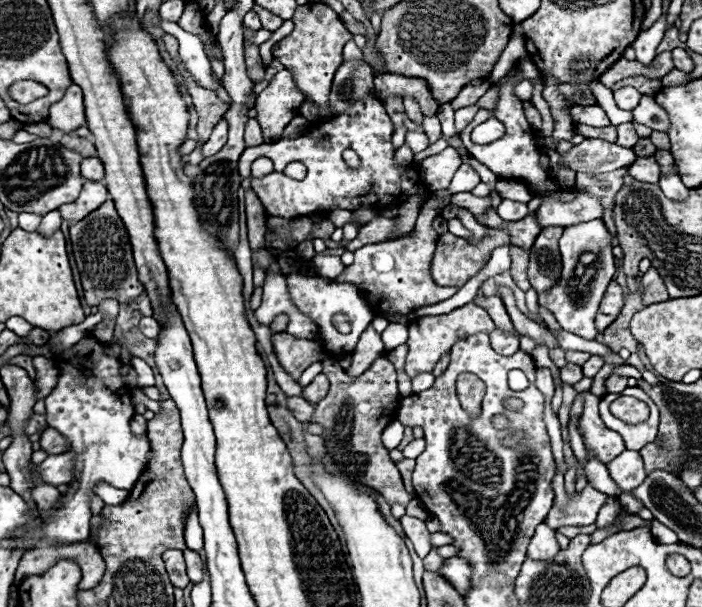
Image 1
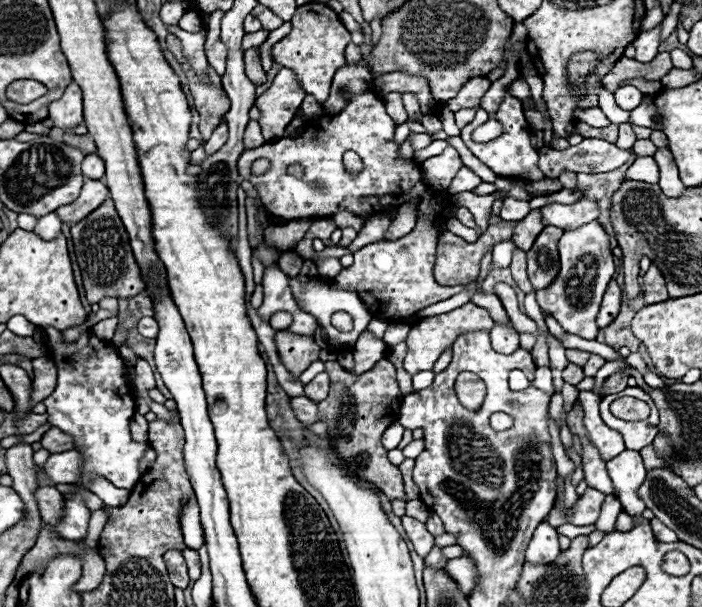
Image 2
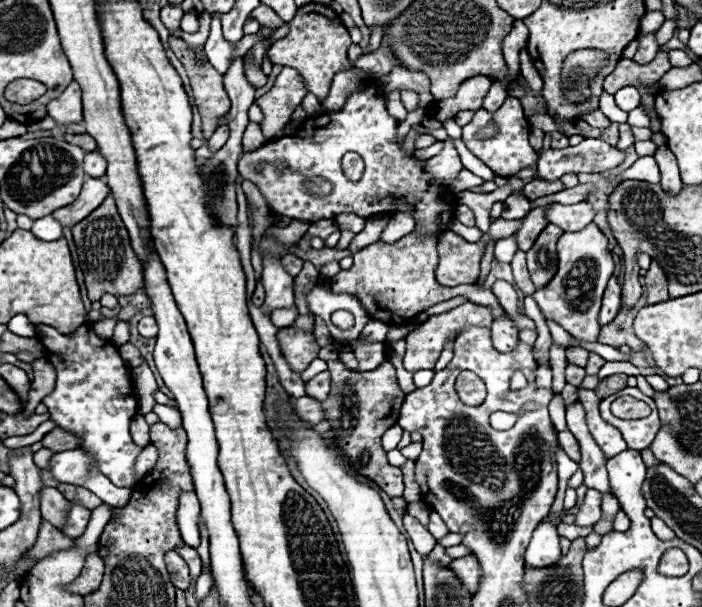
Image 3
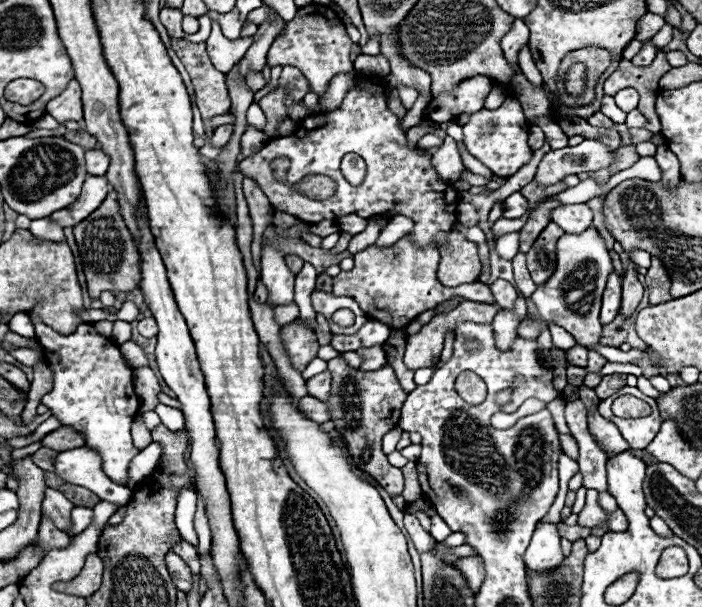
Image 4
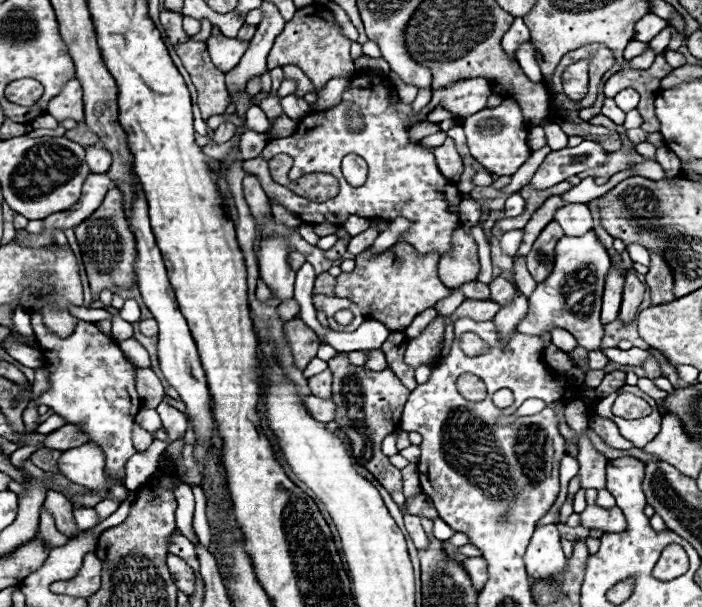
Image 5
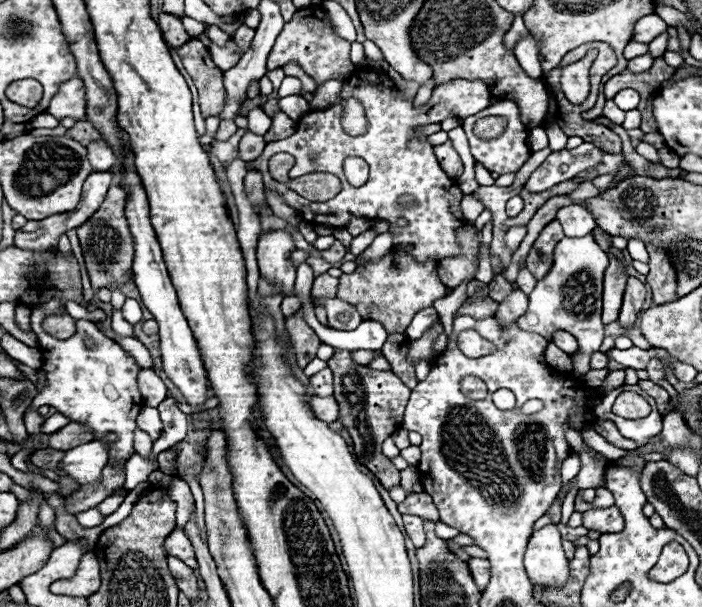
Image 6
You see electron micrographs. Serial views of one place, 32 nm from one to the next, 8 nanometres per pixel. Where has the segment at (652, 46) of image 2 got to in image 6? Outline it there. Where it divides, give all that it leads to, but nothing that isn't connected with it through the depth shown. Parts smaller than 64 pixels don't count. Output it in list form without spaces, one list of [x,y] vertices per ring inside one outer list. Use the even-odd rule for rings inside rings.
[[[646,52],[644,56],[632,58],[632,60],[628,62],[628,68],[630,68],[630,70],[638,70],[638,72],[640,72],[640,70],[648,70],[648,68],[652,66],[652,60],[654,60],[654,58]]]

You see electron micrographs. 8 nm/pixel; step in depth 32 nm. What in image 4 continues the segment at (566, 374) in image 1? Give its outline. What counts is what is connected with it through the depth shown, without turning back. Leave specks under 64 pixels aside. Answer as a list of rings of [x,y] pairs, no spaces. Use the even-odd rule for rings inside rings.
[[[568,366],[566,368],[566,378],[568,378],[568,384],[572,384],[572,386],[582,386],[582,380],[584,380],[584,376],[586,376],[586,372],[584,372],[584,368],[580,368],[580,366]]]

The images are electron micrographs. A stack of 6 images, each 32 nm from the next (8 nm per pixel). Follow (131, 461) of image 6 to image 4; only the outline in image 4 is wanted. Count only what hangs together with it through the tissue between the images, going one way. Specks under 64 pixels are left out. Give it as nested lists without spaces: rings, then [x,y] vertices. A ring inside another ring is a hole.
[[[158,404],[158,406],[154,408],[154,412],[160,416],[162,424],[164,424],[166,428],[170,428],[172,432],[176,432],[176,430],[184,430],[184,420],[182,420],[184,416],[182,416],[180,410],[170,408],[170,406],[166,406],[166,404]],[[152,442],[148,448],[144,448],[130,464],[130,488],[134,490],[138,482],[142,482],[146,476],[150,476],[158,464],[160,458],[160,444]]]

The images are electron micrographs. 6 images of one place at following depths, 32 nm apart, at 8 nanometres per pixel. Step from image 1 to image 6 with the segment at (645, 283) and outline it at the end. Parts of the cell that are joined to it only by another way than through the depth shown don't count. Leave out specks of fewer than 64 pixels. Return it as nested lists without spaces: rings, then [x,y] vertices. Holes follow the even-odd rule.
[[[650,248],[650,272],[646,276],[652,288],[654,304],[666,304],[668,300],[678,300],[676,296],[676,274],[664,252]]]

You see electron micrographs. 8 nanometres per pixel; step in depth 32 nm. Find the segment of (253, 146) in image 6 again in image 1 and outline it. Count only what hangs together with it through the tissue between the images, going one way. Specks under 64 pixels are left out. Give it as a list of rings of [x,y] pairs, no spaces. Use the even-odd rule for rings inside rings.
[[[250,118],[246,122],[246,130],[244,130],[244,140],[246,140],[246,146],[258,146],[264,142],[262,138],[262,130],[258,126],[258,122],[254,118]]]

